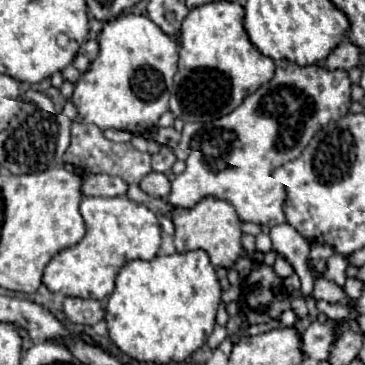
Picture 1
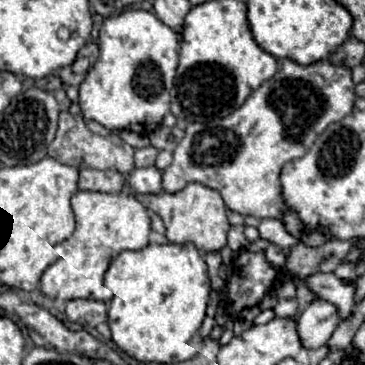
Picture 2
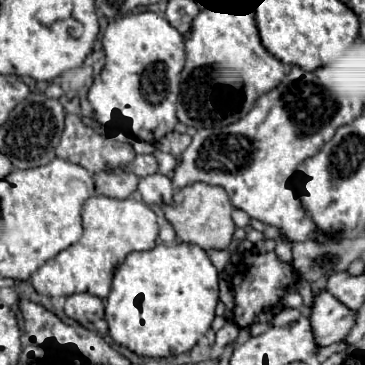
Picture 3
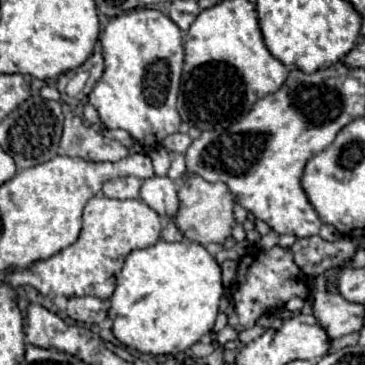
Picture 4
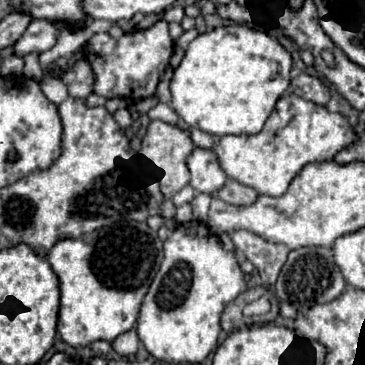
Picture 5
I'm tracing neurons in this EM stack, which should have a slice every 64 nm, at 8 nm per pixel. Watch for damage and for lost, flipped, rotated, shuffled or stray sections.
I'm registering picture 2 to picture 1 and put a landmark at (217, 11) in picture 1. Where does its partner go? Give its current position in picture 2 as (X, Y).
(218, 9)

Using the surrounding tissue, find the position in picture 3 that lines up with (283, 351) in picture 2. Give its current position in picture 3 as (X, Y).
(289, 355)

